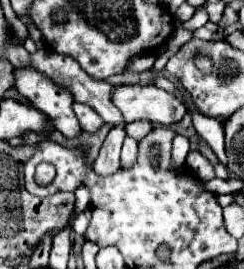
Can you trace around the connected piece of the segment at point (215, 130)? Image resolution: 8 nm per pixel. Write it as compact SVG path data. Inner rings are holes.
M190 110L190 114L192 114L194 128L196 128L198 136L200 136L202 140L206 140L206 142L208 142L208 146L214 150L214 154L218 156L218 160L226 166L226 154L224 154L224 134L222 134L222 132L224 132L224 128L222 128L222 124L220 124L218 120L208 118L208 116L202 116L202 114L194 112L194 110Z

